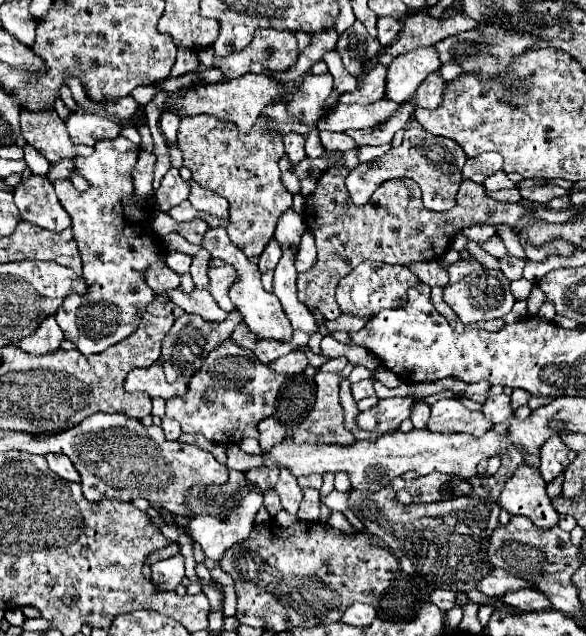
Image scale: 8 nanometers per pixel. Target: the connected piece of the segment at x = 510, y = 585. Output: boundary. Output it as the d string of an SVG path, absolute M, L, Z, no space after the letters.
M493 568L493 572L477 584L477 590L485 592L487 596L501 596L501 594L507 594L509 590L521 590L521 588L533 588L533 586L535 586L533 582L519 578L503 568Z

